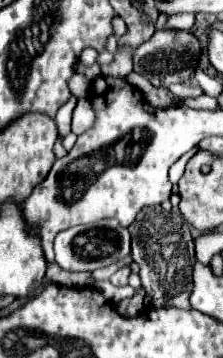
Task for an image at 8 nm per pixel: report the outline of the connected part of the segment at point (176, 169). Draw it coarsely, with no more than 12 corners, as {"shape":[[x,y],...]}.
{"shape":[[195,146],[186,152],[172,168],[170,180],[176,188],[184,174],[186,162],[199,151]]}

